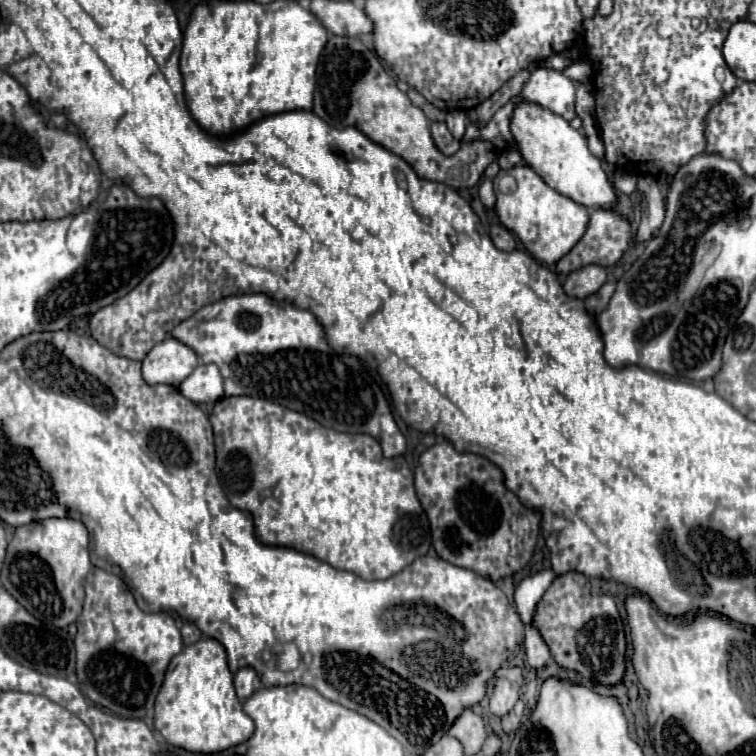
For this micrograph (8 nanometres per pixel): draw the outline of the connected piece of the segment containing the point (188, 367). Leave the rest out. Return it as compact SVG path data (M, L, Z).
M174 338L162 340L146 358L142 360L142 378L146 384L170 384L180 386L180 382L198 366L198 356L194 350L184 346Z

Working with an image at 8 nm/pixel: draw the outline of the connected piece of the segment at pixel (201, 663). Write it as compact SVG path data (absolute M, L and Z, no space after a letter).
M200 638L198 642L186 646L178 656L174 656L172 662L176 662L176 666L172 664L170 670L166 672L164 684L158 692L156 706L154 706L156 708L156 714L154 714L156 730L172 746L178 746L178 748L184 748L184 750L190 750L190 752L200 752L200 754L222 752L226 748L232 748L232 746L238 746L238 744L246 742L254 732L254 722L242 710L242 704L240 704L240 700L234 692L232 672L228 668L224 646L214 638Z

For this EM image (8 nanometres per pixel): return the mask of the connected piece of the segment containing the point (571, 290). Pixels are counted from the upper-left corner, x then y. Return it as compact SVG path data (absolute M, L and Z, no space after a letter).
M584 266L568 274L564 290L574 298L586 300L588 296L596 294L604 282L606 282L606 270L602 266Z

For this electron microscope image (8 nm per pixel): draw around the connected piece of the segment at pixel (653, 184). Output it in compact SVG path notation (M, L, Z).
M640 176L638 190L642 192L642 222L638 228L638 240L650 240L656 228L664 222L664 198L660 190L660 182L654 176Z

